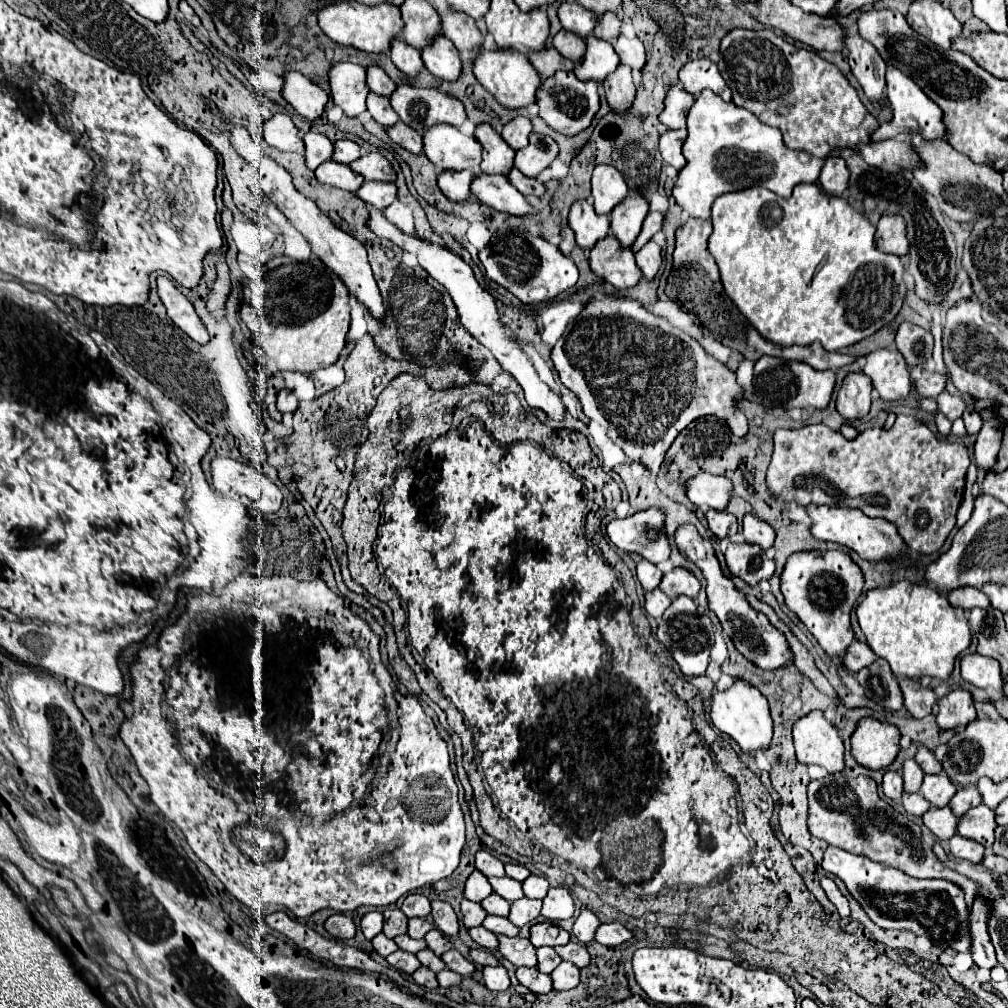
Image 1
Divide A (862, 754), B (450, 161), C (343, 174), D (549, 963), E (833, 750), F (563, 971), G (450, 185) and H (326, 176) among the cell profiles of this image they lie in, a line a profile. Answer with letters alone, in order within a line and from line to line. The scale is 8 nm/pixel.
A
B
C H
D
E
F
G

